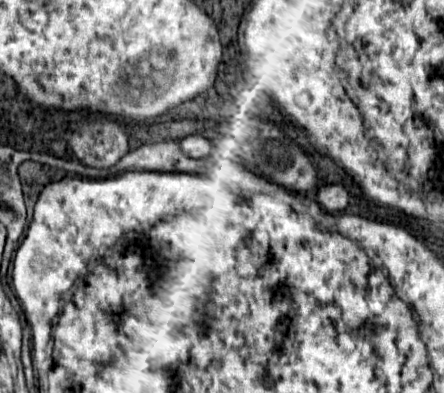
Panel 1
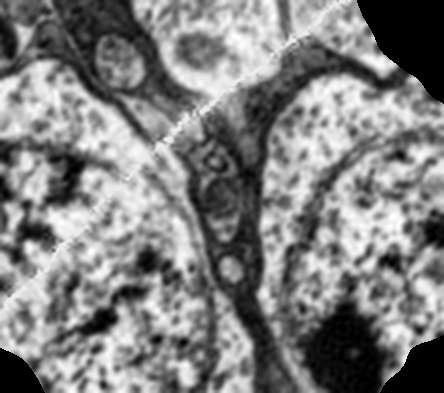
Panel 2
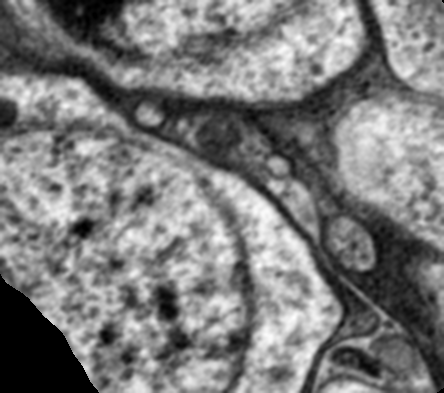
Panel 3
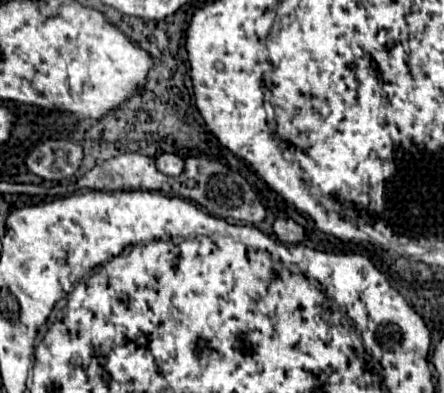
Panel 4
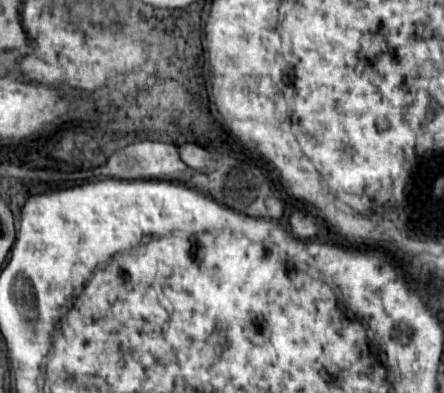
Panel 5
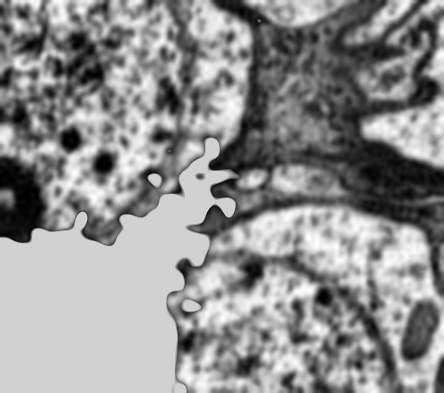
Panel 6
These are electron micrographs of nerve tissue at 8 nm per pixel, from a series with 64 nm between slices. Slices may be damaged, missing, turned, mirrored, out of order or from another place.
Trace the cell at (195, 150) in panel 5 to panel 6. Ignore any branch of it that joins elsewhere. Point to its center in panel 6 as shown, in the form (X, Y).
(249, 179)

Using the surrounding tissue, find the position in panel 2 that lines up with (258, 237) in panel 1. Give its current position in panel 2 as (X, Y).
(153, 242)

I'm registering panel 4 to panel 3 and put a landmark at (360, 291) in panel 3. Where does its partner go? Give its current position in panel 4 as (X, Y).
(17, 185)

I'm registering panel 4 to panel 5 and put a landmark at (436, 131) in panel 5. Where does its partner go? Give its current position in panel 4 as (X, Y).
(415, 134)

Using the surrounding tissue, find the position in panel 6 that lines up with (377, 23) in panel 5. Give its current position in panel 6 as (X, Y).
(77, 37)

